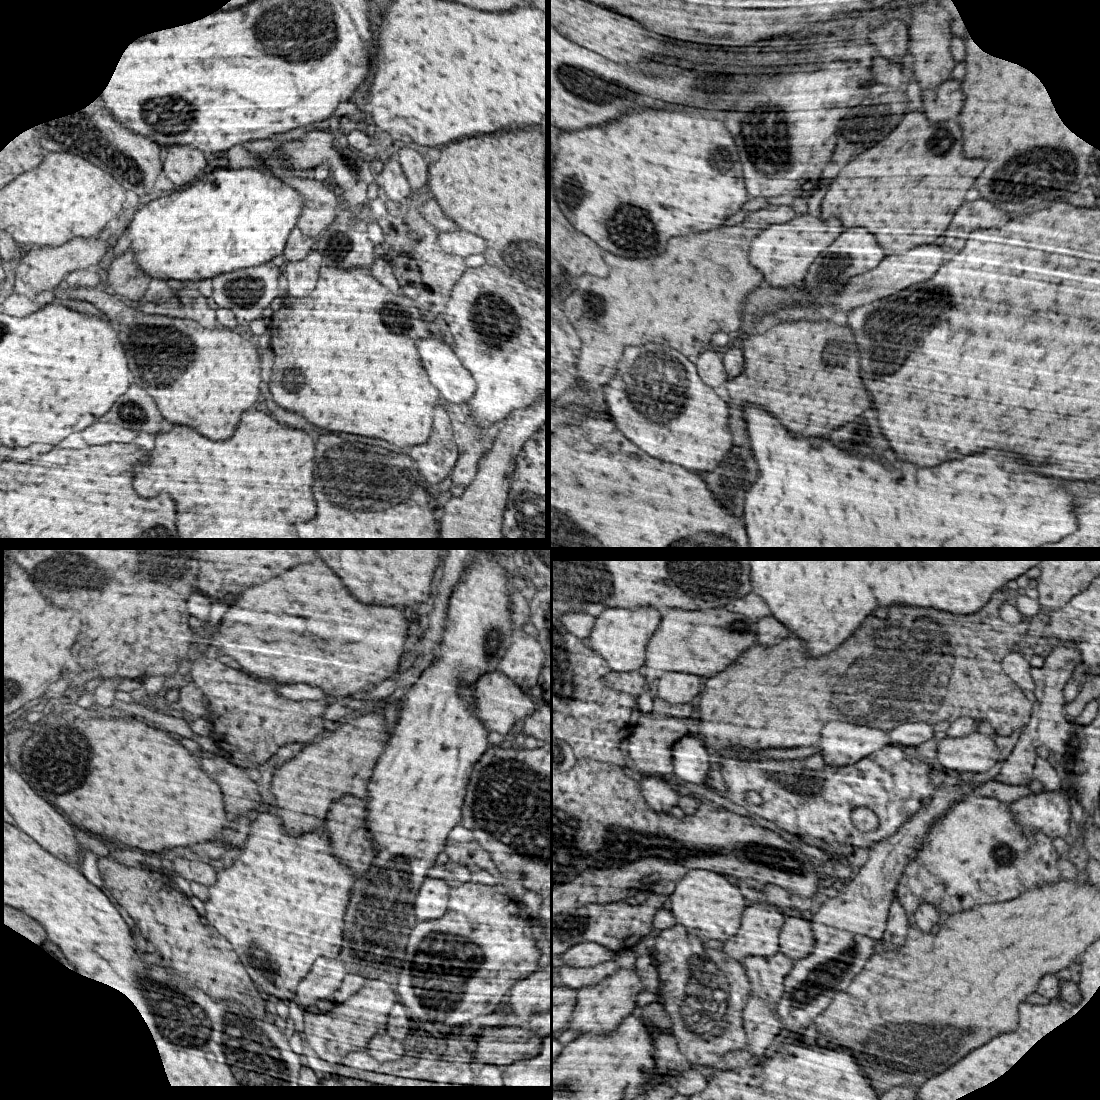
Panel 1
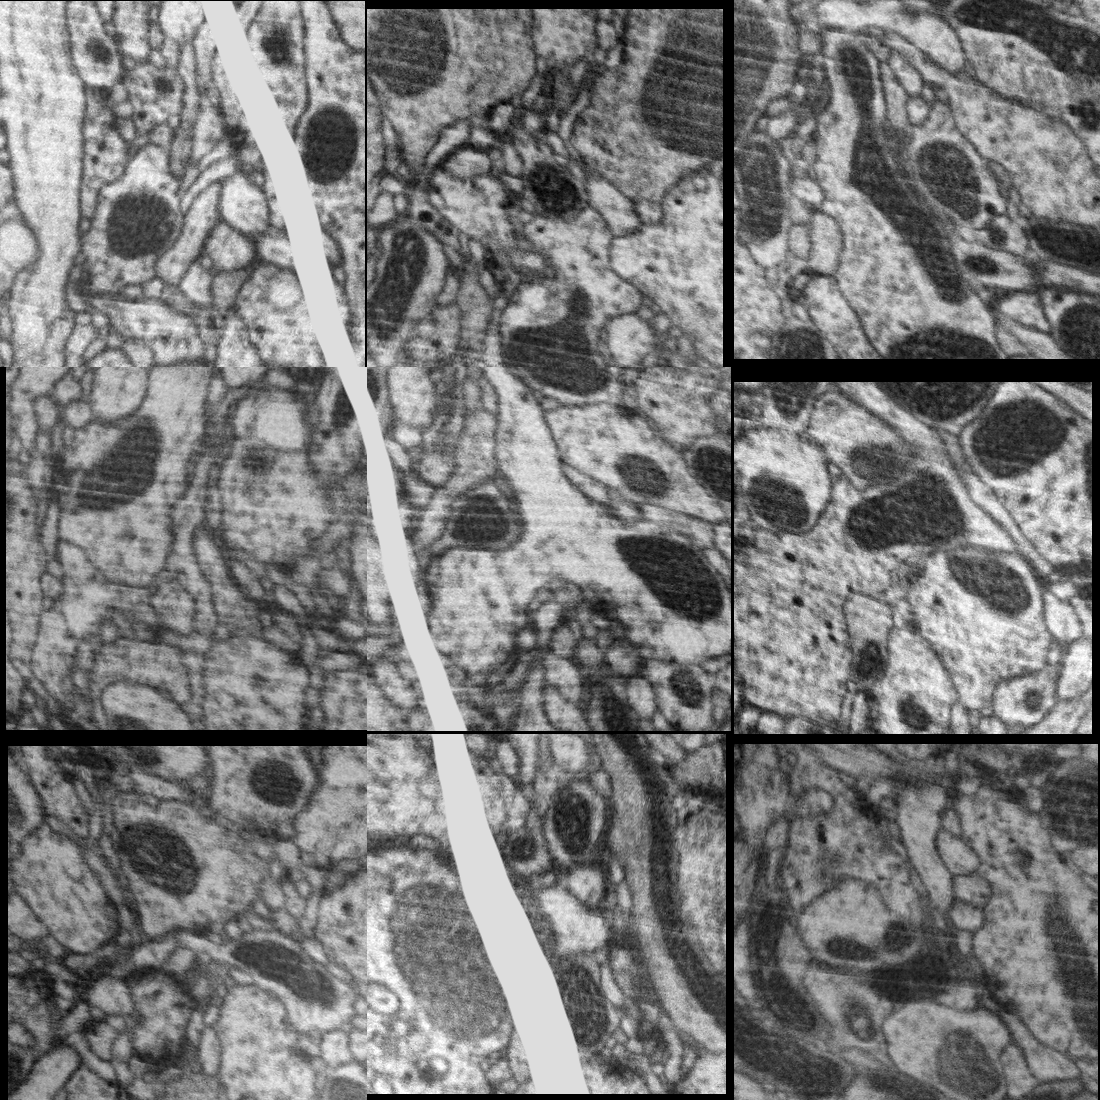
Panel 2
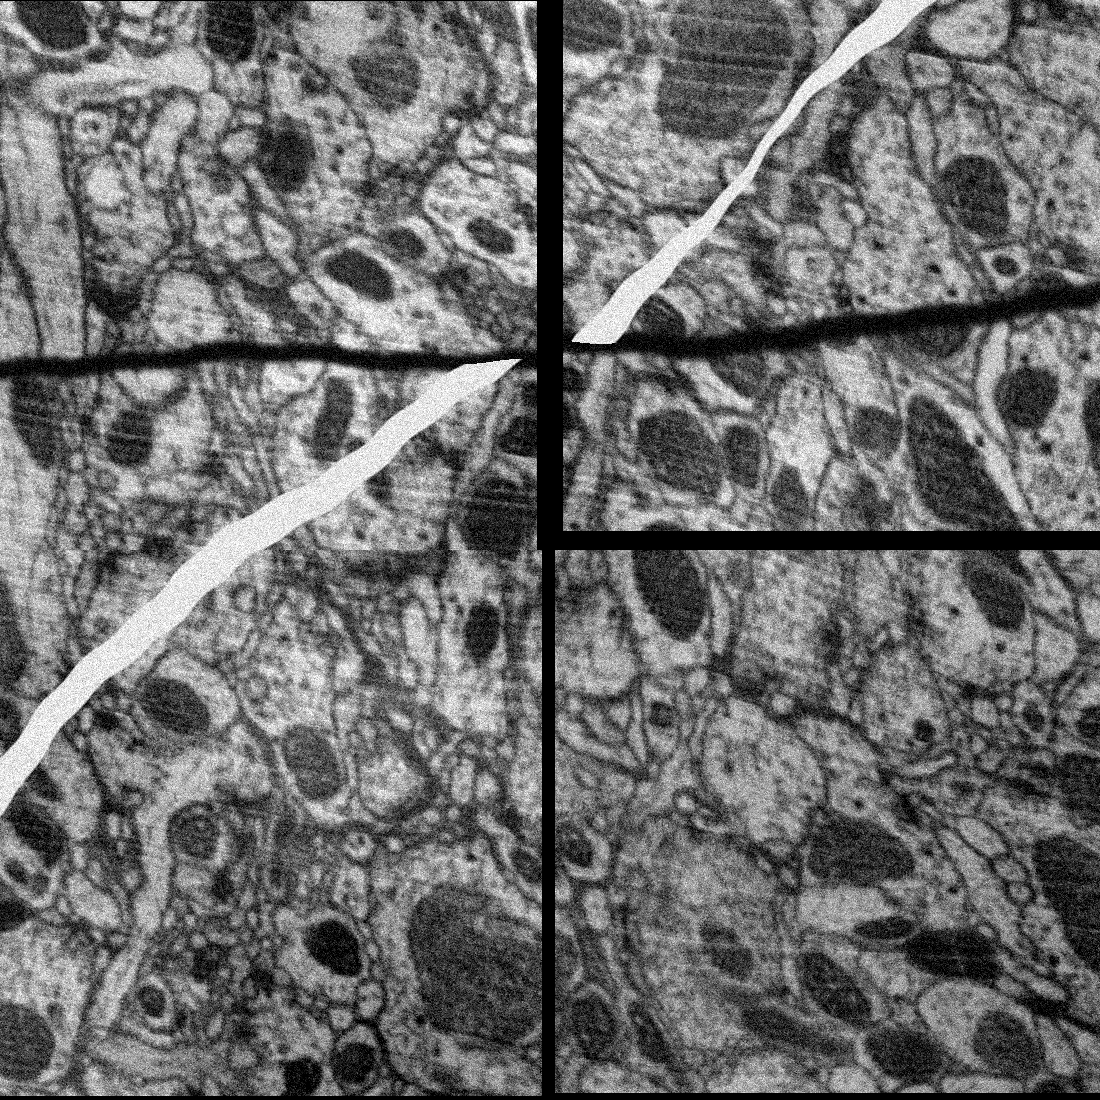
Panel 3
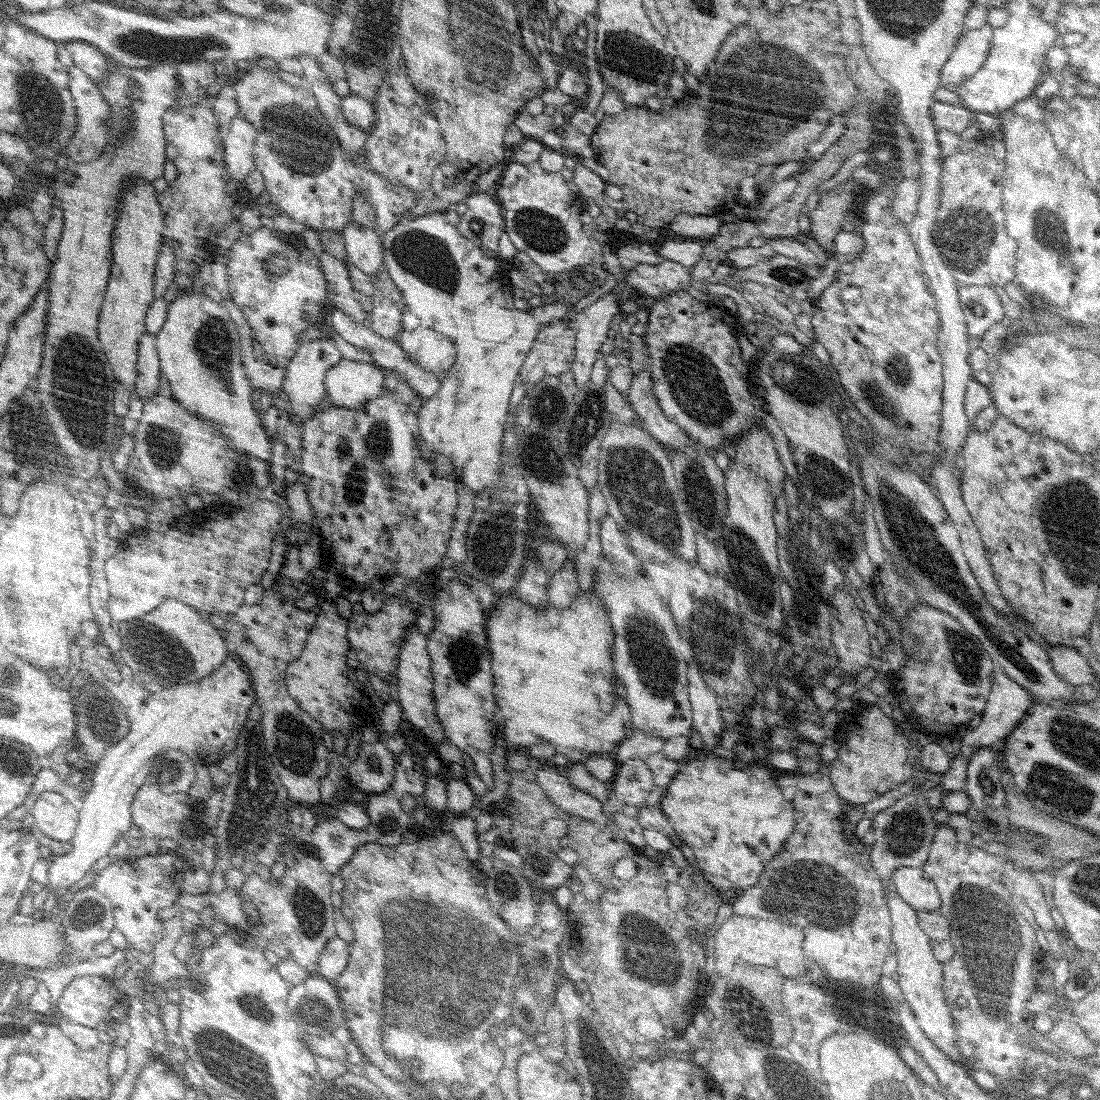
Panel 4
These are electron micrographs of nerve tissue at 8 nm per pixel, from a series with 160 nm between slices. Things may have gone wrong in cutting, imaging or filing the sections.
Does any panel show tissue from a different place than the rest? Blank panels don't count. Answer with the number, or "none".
1

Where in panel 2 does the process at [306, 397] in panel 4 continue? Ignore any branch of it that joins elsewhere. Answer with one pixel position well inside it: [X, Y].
[237, 366]

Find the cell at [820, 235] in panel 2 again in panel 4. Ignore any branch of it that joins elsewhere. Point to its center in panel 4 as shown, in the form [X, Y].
[827, 217]

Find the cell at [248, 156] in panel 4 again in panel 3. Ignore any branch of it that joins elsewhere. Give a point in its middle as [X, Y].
[160, 149]

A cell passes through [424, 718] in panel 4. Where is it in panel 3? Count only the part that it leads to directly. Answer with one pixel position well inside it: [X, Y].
[422, 641]

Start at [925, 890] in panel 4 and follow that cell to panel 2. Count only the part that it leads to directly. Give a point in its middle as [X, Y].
[961, 860]

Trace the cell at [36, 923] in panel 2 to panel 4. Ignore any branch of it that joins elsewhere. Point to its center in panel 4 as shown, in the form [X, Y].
[56, 816]

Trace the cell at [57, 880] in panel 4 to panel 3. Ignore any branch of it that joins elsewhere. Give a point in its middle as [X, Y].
[236, 768]

